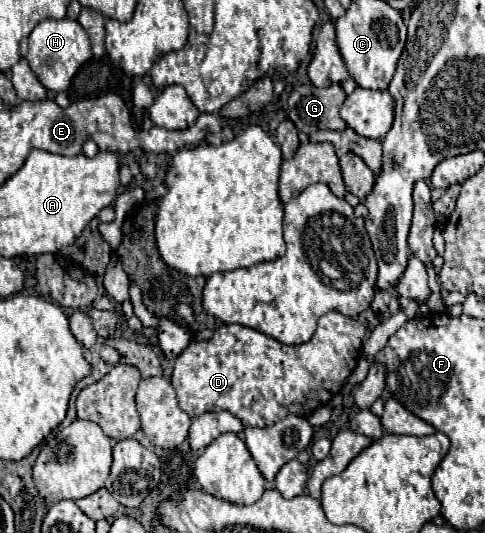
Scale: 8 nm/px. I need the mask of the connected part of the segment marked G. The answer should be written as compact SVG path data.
M304 84L290 94L288 116L296 128L306 134L316 130L344 130L346 122L338 114L344 98L346 94L340 84L332 84L328 88Z

